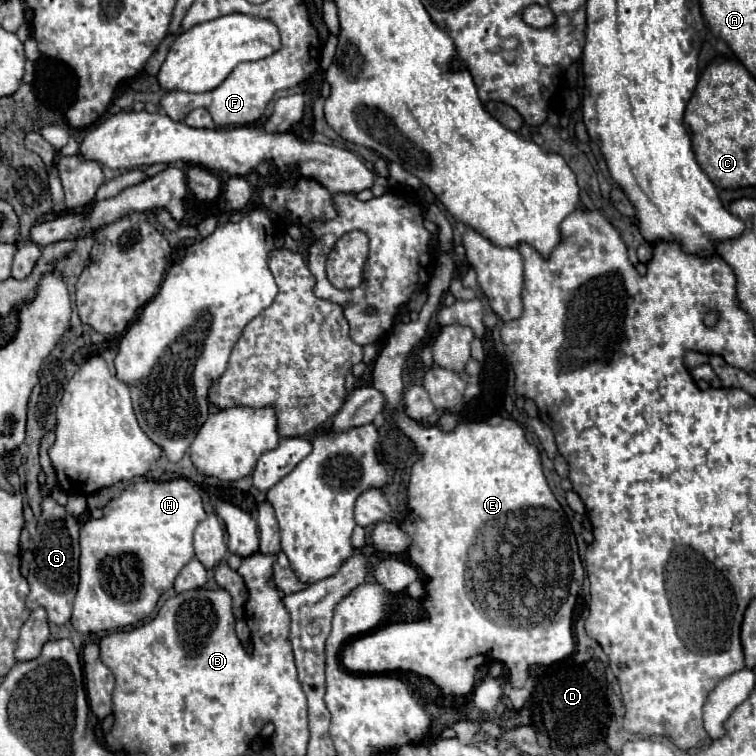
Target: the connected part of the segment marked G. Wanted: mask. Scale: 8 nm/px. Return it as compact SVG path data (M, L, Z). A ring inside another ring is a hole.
M50 495L42 499L42 517L38 523L38 533L34 535L34 559L36 565L28 571L28 585L30 593L26 597L26 607L30 611L44 607L48 611L48 619L56 625L64 625L70 621L72 615L72 601L78 589L78 535L80 525L78 521L66 513L62 505L58 505Z

